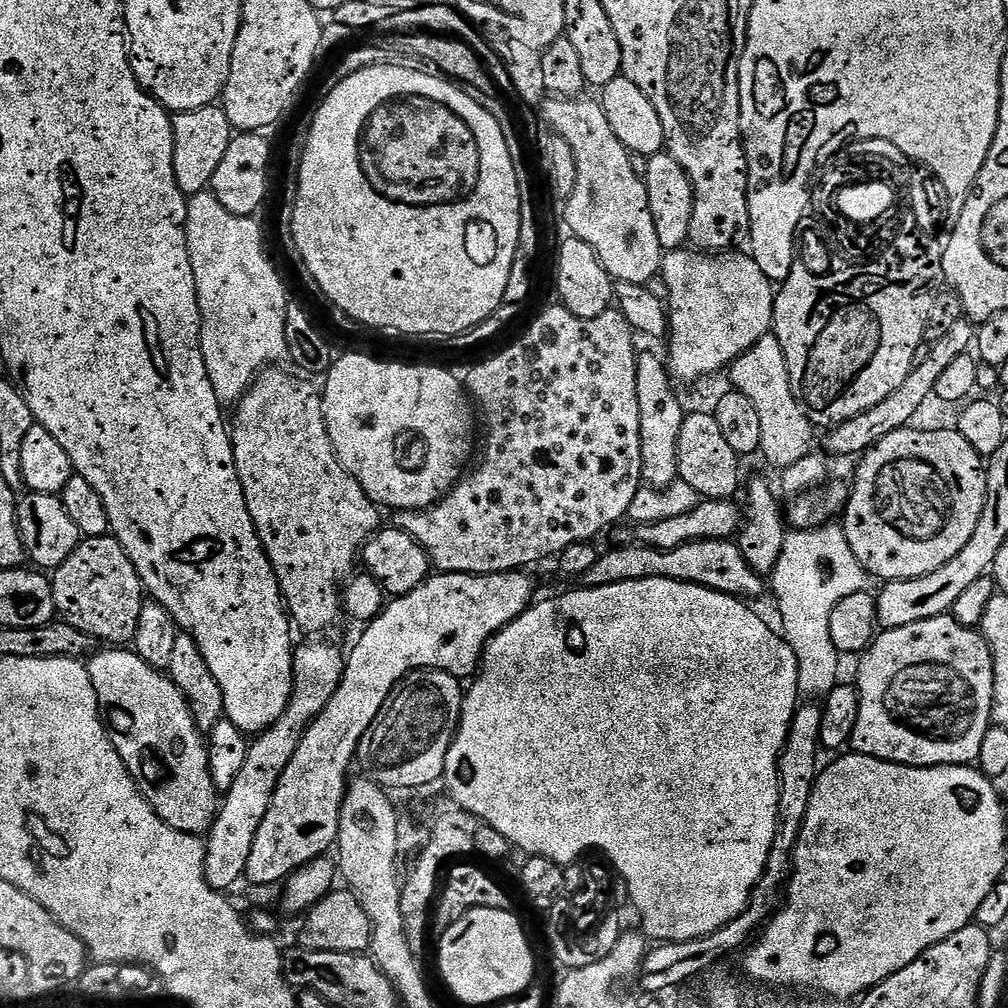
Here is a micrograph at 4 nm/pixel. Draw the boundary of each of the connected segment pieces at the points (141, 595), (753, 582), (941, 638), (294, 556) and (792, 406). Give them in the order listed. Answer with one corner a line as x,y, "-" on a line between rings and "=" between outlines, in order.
115,536
81,539
70,558
55,568
50,579
56,610
63,623
82,630
97,642
107,642
112,646
124,646
135,641
138,614
142,614
146,593
134,562
130,562
=
692,540
688,544
683,544
674,550
666,550
665,552
658,548
652,548
649,544
632,542
629,548
612,548
609,552
601,551
598,562
594,562
594,566
590,566
590,570
586,570
584,574
579,576
578,580
583,587
597,588
603,584
613,584
614,582
644,580
647,576
650,578
666,576
669,580
682,580
685,584
701,584
707,588
735,594
741,598
760,596
763,592
766,592
765,577
760,576
752,569
750,562
746,562
739,543
732,540
=
939,616
926,618
926,622
910,622
910,626
898,626
881,631
872,645
859,657
860,669
856,672
854,683
860,690
860,709
858,710
858,726
854,726
854,734
850,748
857,756
873,756
879,760
889,760
895,764
909,764
911,768
929,768
943,764
975,765
980,759
982,738
986,738
988,729
993,723
992,699
994,698
994,662
992,651
983,632
975,627
967,628
959,623
955,616
=
265,367
235,405
236,425
230,428
234,462
250,518
270,558
293,625
299,631
324,634
342,616
342,589
357,571
368,539
381,527
381,509
336,457
326,430
321,389
308,381
311,379
300,374
291,376
282,369
=
769,334
750,346
730,365
732,372
731,387
735,391
746,394
750,402
758,409
758,419
762,426
762,442
760,452
776,470
794,466
794,462
802,462
812,451
812,431
814,425
808,413
804,411
790,386
790,370
786,370
786,354
782,354
782,346
775,334

